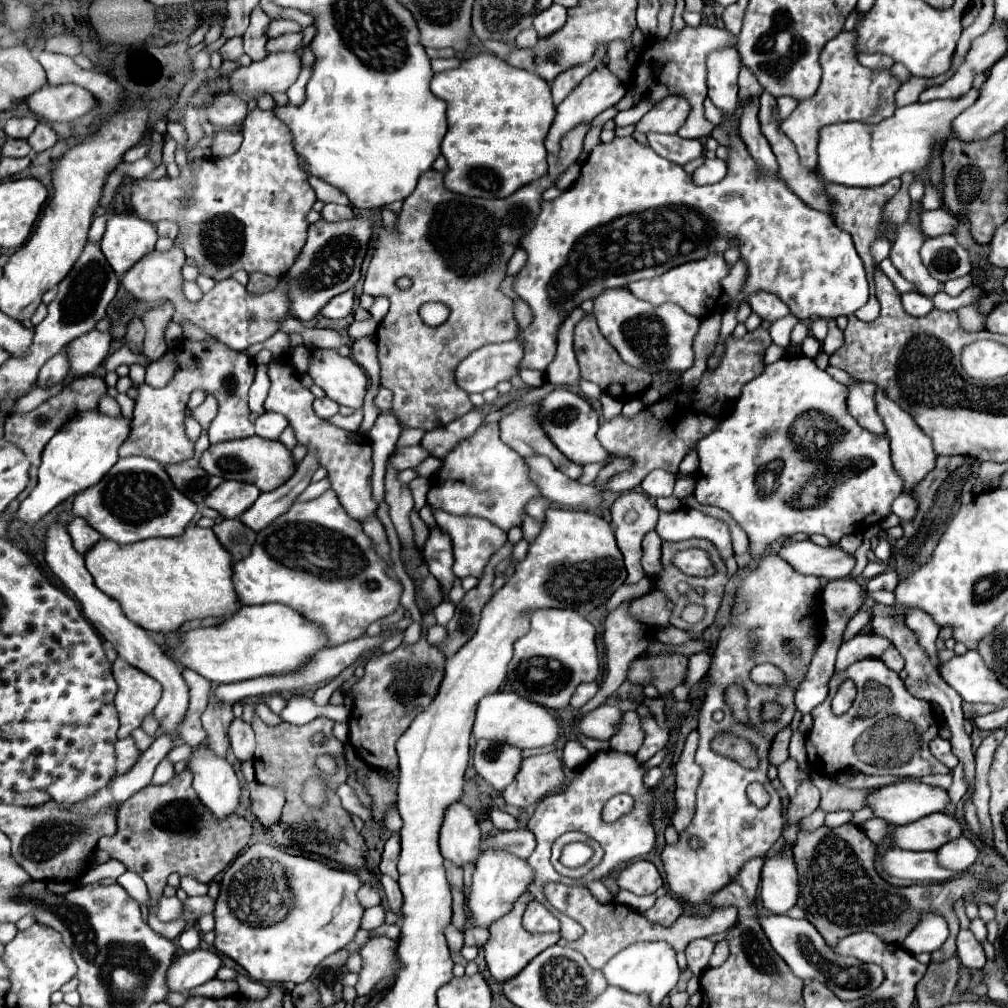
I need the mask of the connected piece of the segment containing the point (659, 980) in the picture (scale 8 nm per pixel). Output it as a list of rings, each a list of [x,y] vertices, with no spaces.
[[[639,942],[639,944],[627,946],[623,952],[615,954],[615,958],[611,958],[605,964],[603,974],[611,986],[623,988],[633,994],[645,992],[649,996],[651,1004],[659,1006],[661,1000],[675,988],[681,970],[677,966],[675,950],[671,948],[671,944],[667,944],[667,942]]]

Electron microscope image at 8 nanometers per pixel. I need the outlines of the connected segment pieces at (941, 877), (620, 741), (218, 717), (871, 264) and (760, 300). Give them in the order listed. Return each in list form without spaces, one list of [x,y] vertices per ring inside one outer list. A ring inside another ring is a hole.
[[[887,850],[881,858],[885,874],[911,882],[945,882],[957,872],[945,870],[937,864],[935,852],[911,852],[911,850]]]
[[[635,711],[624,712],[619,732],[609,740],[611,748],[635,754],[639,750],[639,746],[641,746],[641,740],[643,740],[641,732],[643,730],[639,726],[639,715]]]
[[[211,694],[209,706],[203,712],[201,722],[207,732],[207,748],[217,756],[227,756],[227,750],[229,750],[227,730],[231,726],[231,720],[233,720],[231,704],[217,704]]]
[[[899,178],[889,180],[887,184],[883,184],[879,188],[847,188],[847,186],[839,186],[839,184],[825,184],[825,186],[827,186],[827,194],[829,194],[829,200],[831,200],[831,208],[833,208],[833,220],[841,230],[851,234],[851,238],[855,242],[855,250],[857,250],[857,254],[861,256],[861,260],[865,264],[865,272],[867,272],[867,280],[869,280],[869,288],[871,288],[869,302],[863,308],[859,308],[855,312],[855,316],[859,320],[863,320],[863,322],[873,322],[879,316],[879,302],[875,298],[875,288],[873,288],[873,274],[875,274],[877,266],[875,266],[875,260],[871,256],[871,244],[877,238],[887,238],[889,242],[895,240],[897,226],[885,222],[883,210],[885,210],[885,204],[897,194],[897,190],[901,186],[901,180]],[[881,226],[883,226],[883,230],[881,230]]]
[[[755,292],[753,296],[749,296],[749,306],[761,320],[767,320],[767,322],[775,322],[789,314],[787,304],[783,304],[777,296],[769,292]]]

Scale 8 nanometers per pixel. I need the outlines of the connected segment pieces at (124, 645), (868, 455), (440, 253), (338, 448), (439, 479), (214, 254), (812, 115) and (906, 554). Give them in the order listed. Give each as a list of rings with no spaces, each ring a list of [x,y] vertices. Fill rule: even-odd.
[[[55,522],[47,528],[45,532],[45,562],[47,566],[51,568],[51,572],[63,582],[63,586],[75,596],[75,600],[81,604],[81,610],[83,610],[83,616],[93,624],[93,628],[99,632],[99,636],[107,642],[113,644],[113,648],[117,650],[117,654],[129,662],[131,666],[143,670],[145,674],[153,676],[161,686],[163,686],[163,696],[159,700],[159,704],[155,706],[153,710],[153,716],[157,718],[159,726],[171,734],[171,736],[177,736],[175,734],[175,728],[177,724],[183,720],[183,712],[187,712],[187,706],[189,706],[189,688],[181,676],[181,668],[167,656],[163,656],[159,644],[137,624],[133,624],[131,620],[125,618],[119,602],[115,602],[113,598],[109,598],[107,594],[103,594],[99,588],[95,588],[93,584],[93,578],[91,574],[87,572],[85,568],[85,562],[83,562],[83,556],[79,556],[73,548],[73,540],[71,536],[67,534],[67,528],[63,522]]]
[[[789,354],[783,356],[781,360],[765,366],[763,374],[753,378],[751,382],[747,382],[743,386],[741,396],[735,402],[735,408],[721,420],[721,424],[717,424],[717,428],[713,432],[709,432],[707,436],[703,436],[697,444],[697,452],[699,452],[699,480],[697,480],[697,488],[694,495],[699,504],[703,506],[717,506],[725,512],[731,514],[731,518],[745,530],[747,538],[749,538],[749,546],[751,546],[751,558],[759,558],[765,548],[769,544],[773,544],[775,540],[781,538],[789,538],[793,534],[823,534],[831,540],[833,546],[839,544],[839,540],[845,534],[853,534],[853,532],[865,532],[865,528],[869,528],[871,524],[883,520],[889,512],[891,512],[891,502],[901,494],[903,490],[903,480],[895,474],[893,464],[891,464],[891,450],[889,450],[889,438],[887,436],[873,436],[871,432],[867,432],[865,428],[861,428],[857,424],[857,420],[847,412],[847,392],[849,388],[839,384],[837,380],[833,380],[825,370],[817,368],[817,364],[801,354]]]
[[[589,124],[573,128],[561,140],[559,154],[549,154],[549,176],[535,180],[511,194],[509,198],[501,200],[483,200],[483,198],[467,198],[455,192],[449,192],[443,186],[445,172],[429,170],[425,172],[413,194],[403,202],[401,212],[397,214],[395,228],[389,230],[383,224],[377,224],[377,240],[375,240],[375,254],[367,268],[363,290],[371,296],[387,296],[391,300],[391,308],[383,322],[375,332],[377,340],[377,358],[381,364],[381,386],[389,388],[393,396],[393,414],[399,424],[409,428],[423,428],[435,430],[445,426],[453,420],[465,415],[472,410],[469,394],[455,384],[455,368],[461,360],[471,354],[471,346],[485,346],[513,340],[519,332],[515,318],[511,316],[513,300],[499,292],[499,284],[505,278],[505,264],[513,256],[519,246],[521,234],[527,234],[533,226],[535,216],[541,208],[541,192],[553,186],[553,180],[573,164],[581,150],[583,138],[589,132]],[[407,276],[413,280],[409,290],[399,290],[395,280]],[[425,302],[443,302],[451,308],[451,314],[445,324],[437,328],[429,328],[419,318],[419,306]]]
[[[275,356],[269,362],[269,380],[271,390],[265,400],[267,412],[281,412],[287,416],[287,420],[293,426],[295,438],[299,446],[305,446],[309,454],[315,454],[321,468],[327,470],[327,478],[331,482],[331,490],[337,494],[341,506],[347,510],[347,514],[355,520],[365,520],[367,516],[375,514],[377,504],[371,498],[371,444],[365,436],[357,432],[347,432],[343,428],[337,428],[329,424],[327,420],[321,420],[313,410],[313,392],[305,388],[299,382],[297,370],[289,358]]]
[[[493,422],[481,424],[441,460],[441,468],[433,474],[427,502],[431,510],[445,510],[455,516],[479,516],[509,532],[513,526],[523,524],[527,502],[539,496],[539,488],[527,478],[527,462],[501,442],[499,424]]]
[[[255,108],[249,112],[243,124],[243,144],[239,152],[227,158],[211,158],[203,160],[197,174],[195,174],[195,186],[193,186],[193,198],[187,208],[181,208],[181,196],[191,186],[191,172],[189,166],[185,166],[179,174],[179,178],[169,180],[133,180],[133,198],[131,206],[135,212],[147,220],[147,222],[159,222],[159,220],[173,220],[179,228],[187,228],[187,240],[183,240],[183,252],[187,256],[187,262],[191,260],[199,272],[215,278],[225,280],[237,270],[245,272],[265,272],[269,276],[283,276],[299,256],[305,240],[307,240],[307,212],[315,204],[315,192],[309,186],[307,172],[299,166],[299,160],[295,156],[295,150],[291,148],[291,136],[289,130],[279,124],[273,112],[265,112],[261,108]]]
[[[841,32],[835,36],[831,42],[825,44],[821,52],[821,68],[823,68],[823,78],[821,84],[811,96],[811,100],[799,102],[799,106],[793,110],[793,114],[781,122],[781,130],[795,142],[801,164],[809,170],[815,168],[817,164],[817,132],[819,128],[835,122],[867,122],[875,124],[881,122],[883,118],[889,118],[893,114],[895,106],[895,92],[901,86],[901,80],[891,74],[891,70],[883,72],[871,72],[869,68],[861,66],[857,60],[857,50],[855,50],[855,32]]]
[[[937,456],[935,468],[925,476],[925,480],[919,486],[915,486],[913,498],[917,500],[917,514],[911,520],[901,522],[905,534],[893,546],[899,580],[911,576],[915,568],[923,566],[931,558],[931,552],[937,546],[939,536],[945,532],[949,520],[957,514],[961,506],[961,496],[971,490],[977,478],[977,470],[979,470],[979,462],[969,456]]]

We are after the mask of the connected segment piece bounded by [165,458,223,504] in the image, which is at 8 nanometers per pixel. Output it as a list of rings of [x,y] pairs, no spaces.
[[[197,458],[179,462],[179,464],[167,464],[167,474],[171,476],[175,488],[189,496],[193,502],[203,504],[203,498],[213,492],[223,480],[217,476],[211,476],[199,468]]]

